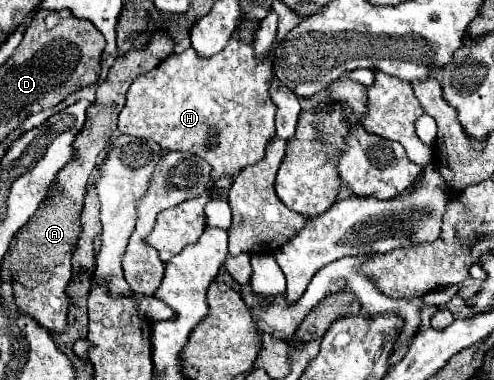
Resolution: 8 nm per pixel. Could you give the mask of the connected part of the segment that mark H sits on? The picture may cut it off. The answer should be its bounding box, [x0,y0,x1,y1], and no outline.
[118,37,278,183]

